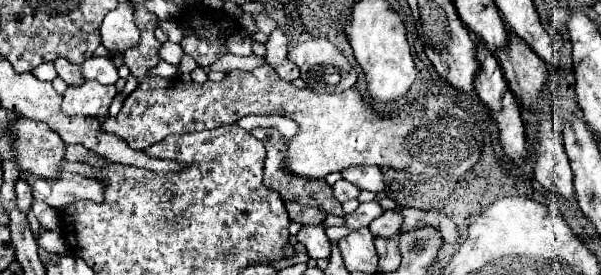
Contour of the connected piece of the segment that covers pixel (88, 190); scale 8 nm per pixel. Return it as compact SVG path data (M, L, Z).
M63 173L59 179L37 179L29 175L27 181L33 187L35 199L43 199L47 205L51 205L57 211L81 199L103 203L103 185L95 179L87 179L77 173Z

